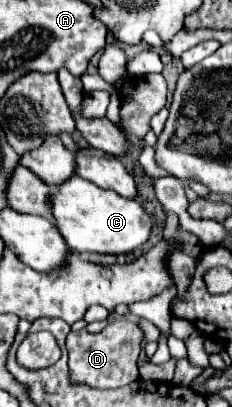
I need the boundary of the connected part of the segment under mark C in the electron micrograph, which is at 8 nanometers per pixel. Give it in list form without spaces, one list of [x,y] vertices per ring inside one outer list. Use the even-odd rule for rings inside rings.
[[[69,177],[63,185],[53,187],[49,195],[49,207],[55,219],[55,227],[63,233],[71,251],[77,253],[129,253],[143,245],[151,233],[151,217],[133,199],[123,199],[113,191],[105,191],[81,177]]]

